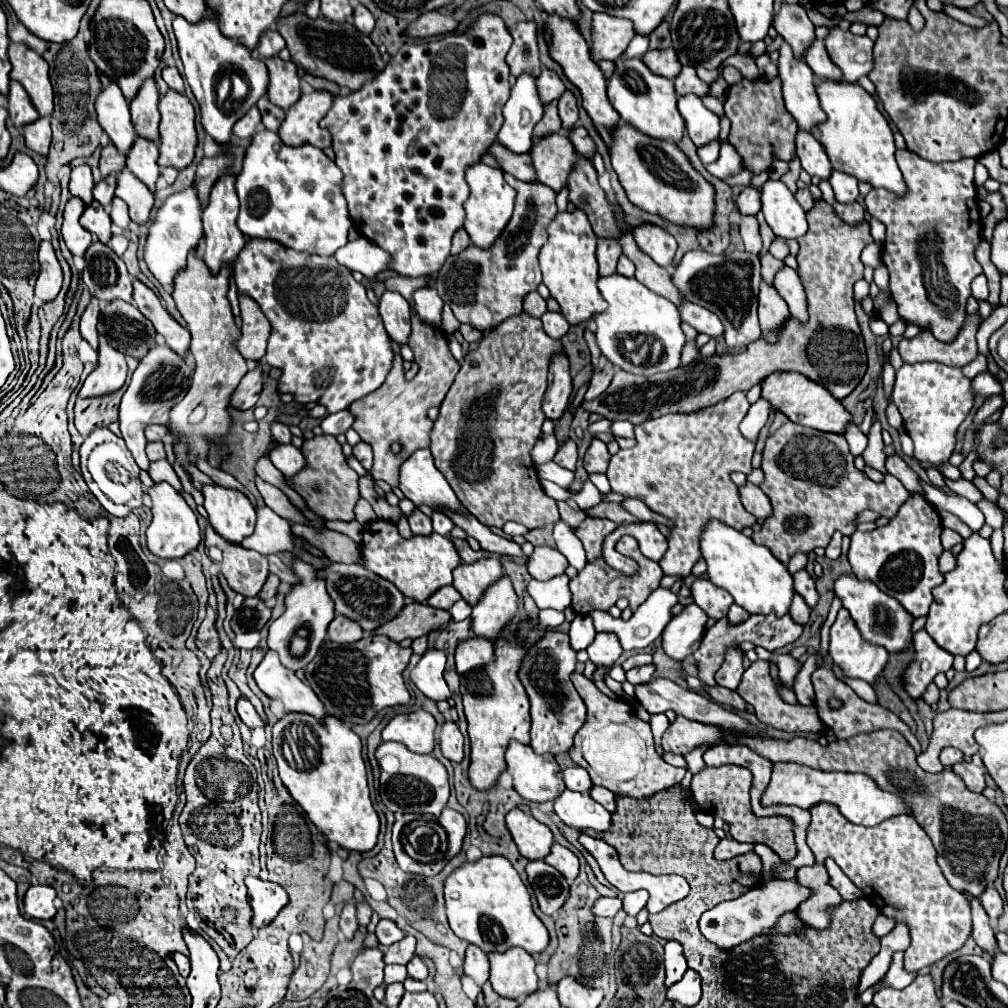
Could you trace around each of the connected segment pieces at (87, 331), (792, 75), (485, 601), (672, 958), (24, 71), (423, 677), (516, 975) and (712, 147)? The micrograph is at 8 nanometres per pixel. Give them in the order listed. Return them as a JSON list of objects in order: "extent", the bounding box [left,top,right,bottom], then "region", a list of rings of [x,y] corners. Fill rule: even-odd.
[{"extent":[80,298,98,350],"region":[[[92,298],[92,302],[88,304],[88,308],[84,310],[84,314],[82,314],[82,318],[80,318],[80,334],[82,334],[82,338],[84,338],[94,350],[98,350],[96,322],[98,322],[98,300]]]},{"extent":[778,42,826,132],"region":[[[784,42],[780,46],[778,70],[788,112],[798,122],[800,130],[812,132],[818,124],[824,122],[826,114],[820,110],[814,74],[810,66],[806,62],[798,62],[792,54],[792,48]]]},{"extent":[472,576,518,640],"region":[[[508,576],[502,578],[502,582],[496,582],[488,588],[488,594],[472,608],[472,630],[480,638],[496,640],[500,632],[512,622],[518,608],[518,596],[508,580]]]},{"extent":[664,940,686,986],"region":[[[668,940],[666,942],[666,954],[664,954],[664,966],[666,966],[666,986],[672,986],[674,982],[678,982],[682,978],[682,974],[686,972],[686,958],[682,952],[680,942],[676,940]]]},{"extent":[8,44,54,116],"region":[[[10,44],[8,58],[12,62],[10,78],[24,86],[40,116],[50,116],[54,112],[54,92],[48,78],[48,62],[26,44]]]},{"extent":[412,648,450,700],"region":[[[428,648],[420,662],[412,668],[412,682],[416,688],[426,694],[430,700],[446,700],[450,696],[450,688],[442,676],[446,664],[446,654],[438,648]]]},{"extent":[490,948,538,1000],"region":[[[520,948],[506,950],[504,954],[490,954],[490,984],[492,988],[510,1000],[524,1000],[538,990],[536,962]]]},{"extent":[698,140,718,164],"region":[[[714,140],[714,142],[708,142],[708,144],[704,144],[702,148],[698,148],[698,156],[700,156],[700,160],[702,160],[704,164],[714,162],[714,160],[718,158],[718,142]]]}]

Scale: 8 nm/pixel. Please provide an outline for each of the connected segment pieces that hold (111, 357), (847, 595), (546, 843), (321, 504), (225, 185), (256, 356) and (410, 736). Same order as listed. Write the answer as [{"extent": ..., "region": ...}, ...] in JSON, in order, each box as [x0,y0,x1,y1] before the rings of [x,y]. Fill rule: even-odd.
[{"extent":[78,344,126,398],"region":[[[102,344],[98,350],[98,366],[96,370],[84,380],[78,396],[80,398],[98,398],[108,396],[120,390],[126,382],[126,358],[112,346]]]},{"extent":[834,576,914,654],"region":[[[840,576],[834,584],[834,590],[836,590],[836,596],[842,598],[842,606],[850,612],[850,616],[856,622],[856,628],[860,630],[860,634],[866,642],[882,646],[892,654],[908,650],[908,646],[912,644],[914,616],[908,614],[896,598],[884,594],[882,590],[878,590],[878,586],[874,586],[868,580],[866,582],[858,580],[856,576],[846,576],[846,578]]]},{"extent":[506,808,554,860],"region":[[[512,808],[506,814],[506,826],[524,858],[538,860],[548,856],[554,836],[546,824],[538,822],[532,814],[522,812],[520,808]]]},{"extent":[296,434,360,520],"region":[[[320,434],[304,439],[301,452],[306,458],[306,466],[296,474],[296,492],[306,500],[312,512],[326,520],[352,520],[354,504],[360,498],[358,474],[346,464],[342,448],[332,434]]]},{"extent":[202,174,246,270],"region":[[[222,174],[212,192],[210,192],[210,202],[202,214],[204,220],[204,252],[202,258],[208,264],[210,270],[220,270],[220,266],[224,262],[232,264],[238,256],[238,252],[242,250],[242,246],[246,244],[244,234],[240,234],[238,226],[236,226],[236,214],[238,214],[238,194],[236,194],[236,186],[234,186],[236,174]]]},{"extent":[238,294,270,362],"region":[[[240,294],[240,316],[242,336],[238,340],[238,350],[246,360],[258,362],[266,352],[270,322],[264,314],[260,314],[260,306],[246,294]]]},{"extent":[382,710,436,754],"region":[[[416,710],[410,714],[394,716],[382,730],[384,742],[402,742],[408,750],[418,754],[432,754],[436,744],[436,720],[426,710]]]}]

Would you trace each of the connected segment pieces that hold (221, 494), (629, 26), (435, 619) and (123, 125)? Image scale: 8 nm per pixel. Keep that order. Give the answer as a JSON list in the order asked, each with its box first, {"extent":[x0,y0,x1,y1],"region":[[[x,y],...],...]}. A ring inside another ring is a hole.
[{"extent":[202,484,256,544],"region":[[[202,484],[204,508],[210,524],[226,540],[240,544],[244,536],[254,532],[256,510],[246,494],[236,488],[224,488],[220,484]]]},{"extent":[592,12,636,60],"region":[[[596,12],[592,18],[592,58],[598,60],[616,60],[636,36],[634,24],[628,18],[616,18],[604,12]]]},{"extent":[374,600,450,642],"region":[[[408,600],[404,610],[394,620],[380,626],[374,634],[386,634],[394,642],[400,642],[404,638],[414,640],[418,636],[428,636],[436,628],[446,626],[450,618],[450,612]]]},{"extent":[96,82,136,156],"region":[[[114,82],[106,88],[102,88],[102,92],[96,100],[96,114],[98,114],[100,126],[112,138],[118,152],[128,156],[128,150],[136,142],[136,132],[130,122],[128,102],[124,100],[120,88]]]}]

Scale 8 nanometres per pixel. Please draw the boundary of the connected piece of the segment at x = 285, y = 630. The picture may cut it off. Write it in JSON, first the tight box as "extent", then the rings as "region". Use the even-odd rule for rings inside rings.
{"extent":[268,556,334,670],"region":[[[292,556],[292,572],[298,578],[298,582],[290,588],[290,592],[284,598],[284,614],[270,624],[270,630],[268,630],[268,646],[278,652],[280,662],[286,668],[300,670],[300,668],[304,668],[316,656],[316,650],[324,642],[326,628],[328,628],[328,624],[334,618],[334,602],[332,602],[328,590],[326,590],[326,578],[320,578],[318,576],[320,570],[316,566],[312,566],[310,562],[302,560],[300,556]],[[300,626],[308,626],[310,628],[310,644],[308,644],[306,654],[294,656],[290,652],[290,638],[292,638],[294,630],[300,628]]]}

